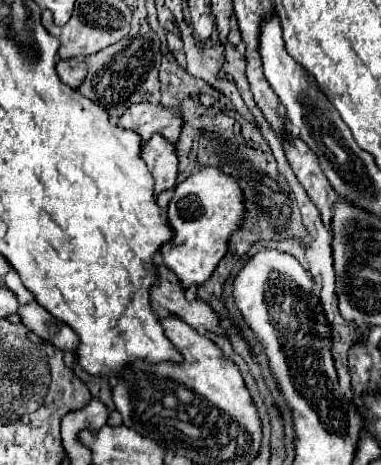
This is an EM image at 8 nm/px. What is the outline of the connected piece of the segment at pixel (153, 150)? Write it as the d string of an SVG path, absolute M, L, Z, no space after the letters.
M152 135L150 141L142 147L140 159L146 161L148 171L156 181L154 195L160 195L162 191L174 187L178 175L178 159L174 143L166 141L162 135Z

